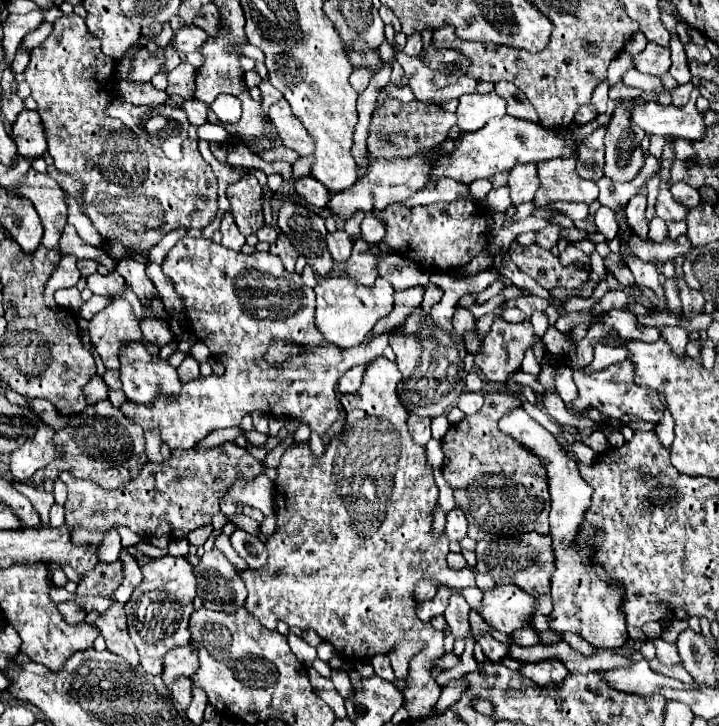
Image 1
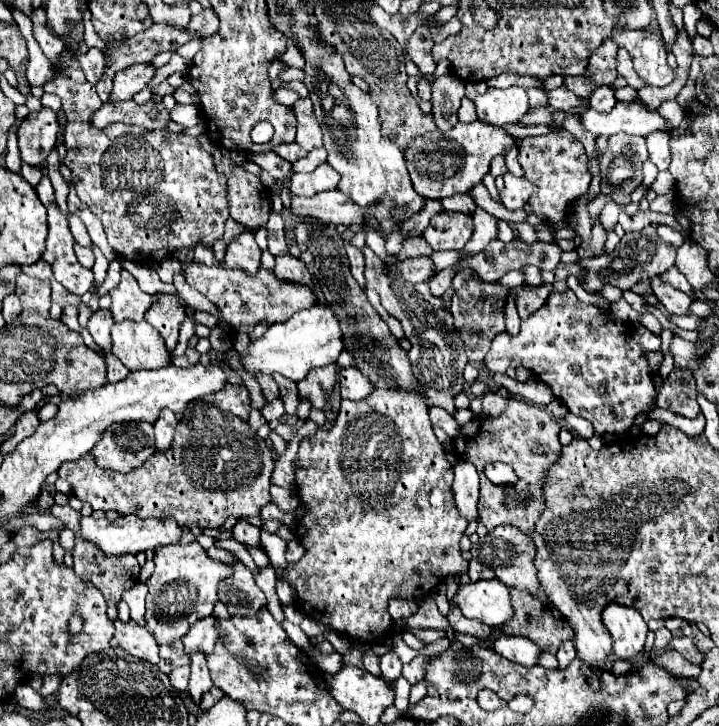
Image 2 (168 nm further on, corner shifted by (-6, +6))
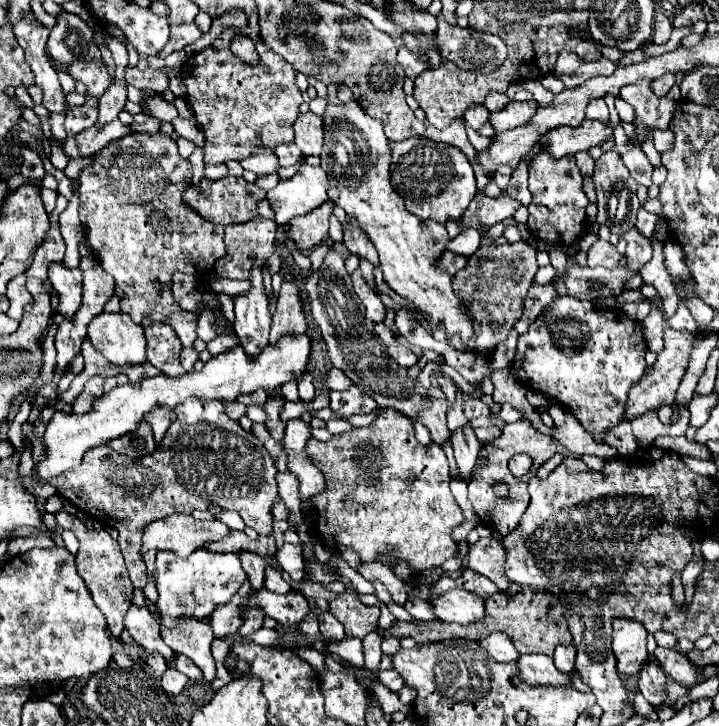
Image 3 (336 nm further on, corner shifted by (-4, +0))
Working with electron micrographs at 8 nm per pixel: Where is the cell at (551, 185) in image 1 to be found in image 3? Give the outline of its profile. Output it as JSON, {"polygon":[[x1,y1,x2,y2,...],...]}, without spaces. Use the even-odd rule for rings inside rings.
{"polygon":[[540,152,540,158,532,158,528,170,528,188,532,200,527,207,530,212,528,228,538,240,552,244,574,244,586,232,586,206,588,198,582,190,582,176,576,168,574,156,550,158,548,152]]}

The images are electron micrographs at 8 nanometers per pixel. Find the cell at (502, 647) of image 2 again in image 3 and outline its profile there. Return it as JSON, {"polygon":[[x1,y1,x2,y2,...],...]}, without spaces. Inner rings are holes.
{"polygon":[[526,654,518,658,518,680,526,682,530,686,558,686,568,682,568,674,562,674,554,668,554,662,550,656,542,654]]}

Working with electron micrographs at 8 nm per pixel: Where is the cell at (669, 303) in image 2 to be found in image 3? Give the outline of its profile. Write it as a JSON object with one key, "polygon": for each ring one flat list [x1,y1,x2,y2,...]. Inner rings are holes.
{"polygon":[[680,302,676,312,672,316,666,316,666,322,670,328,674,330,684,330,684,332,696,332,696,320,692,318,692,314,688,312,688,308]]}

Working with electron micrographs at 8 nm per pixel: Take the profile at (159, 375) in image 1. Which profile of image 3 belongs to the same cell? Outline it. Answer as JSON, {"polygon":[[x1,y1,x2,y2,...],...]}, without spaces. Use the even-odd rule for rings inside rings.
{"polygon":[[98,314,88,326,88,336,94,348,116,366,146,362,144,328,134,324,128,314]]}

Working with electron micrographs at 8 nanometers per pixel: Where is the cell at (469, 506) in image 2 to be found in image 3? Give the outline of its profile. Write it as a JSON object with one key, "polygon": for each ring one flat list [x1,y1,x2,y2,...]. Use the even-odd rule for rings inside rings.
{"polygon":[[466,426,462,430,456,430,452,432,452,448,454,448,454,458,456,458,456,464,458,464,458,470,460,470,460,476,462,480,468,482,468,478,472,476,472,468,476,464,476,458,478,458,478,448,482,444,478,442,472,426]]}

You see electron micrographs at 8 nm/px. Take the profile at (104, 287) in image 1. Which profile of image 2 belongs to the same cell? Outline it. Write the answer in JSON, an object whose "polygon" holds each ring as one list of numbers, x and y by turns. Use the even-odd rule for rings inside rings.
{"polygon":[[48,206,48,240,46,240,46,252,44,260,52,266,54,278,72,294,86,294,92,288,92,270,84,268,72,246,74,238,68,228,66,214,60,212,58,206]]}

